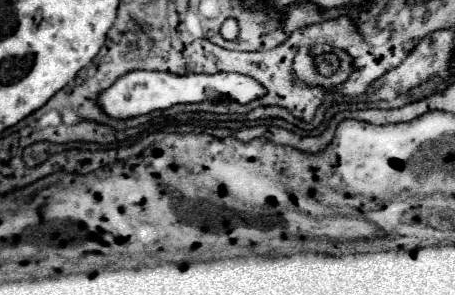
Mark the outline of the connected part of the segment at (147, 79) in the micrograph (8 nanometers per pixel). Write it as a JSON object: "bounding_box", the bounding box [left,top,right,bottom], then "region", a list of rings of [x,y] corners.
{"bounding_box":[99,71,265,119],"region":[[[131,71],[119,77],[107,91],[99,95],[103,111],[115,119],[129,119],[151,113],[155,109],[167,109],[177,103],[199,103],[199,101],[223,101],[235,99],[237,103],[249,103],[265,95],[265,87],[251,77],[239,73],[215,73],[215,75],[173,75],[161,71]]]}

